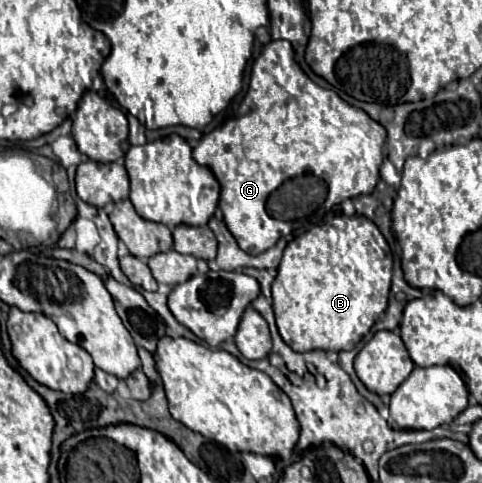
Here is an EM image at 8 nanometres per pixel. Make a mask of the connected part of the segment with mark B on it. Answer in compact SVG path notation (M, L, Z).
M335 216L330 223L320 223L286 244L278 276L272 284L276 326L282 340L296 352L310 350L352 350L372 328L378 316L388 306L392 280L392 256L390 248L366 216Z

